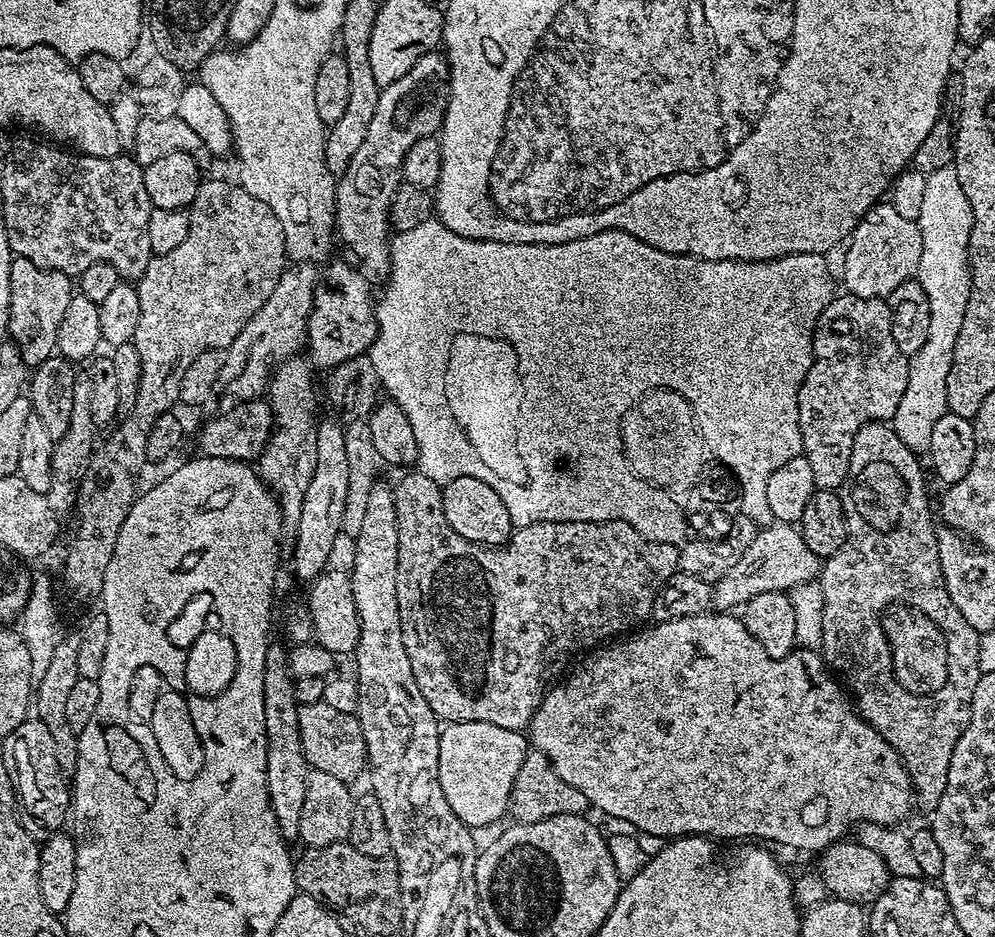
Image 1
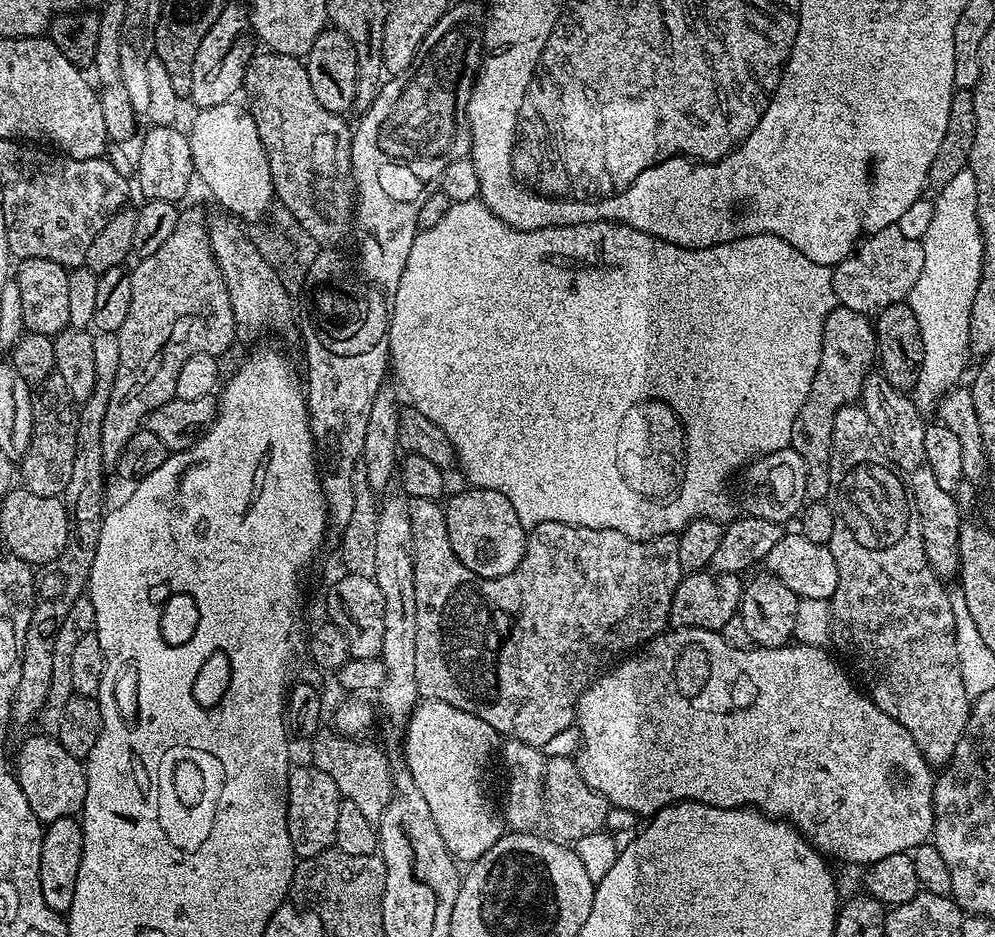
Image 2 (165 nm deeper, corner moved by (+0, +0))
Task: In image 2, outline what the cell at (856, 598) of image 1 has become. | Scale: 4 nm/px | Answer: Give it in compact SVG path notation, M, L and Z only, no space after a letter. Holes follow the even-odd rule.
M859 403L842 406L838 414L834 414L832 455L828 457L832 483L828 500L834 514L834 534L827 545L838 566L838 586L830 601L830 644L837 648L835 651L841 657L844 655L848 659L847 667L864 679L863 687L878 710L890 714L890 718L894 718L894 722L901 724L910 738L914 738L914 746L918 746L926 762L944 766L952 759L958 742L964 737L970 711L970 698L966 686L962 686L962 670L958 666L952 597L927 561L909 487L900 472L885 462L880 452L878 454L872 449L868 428L868 411Z

